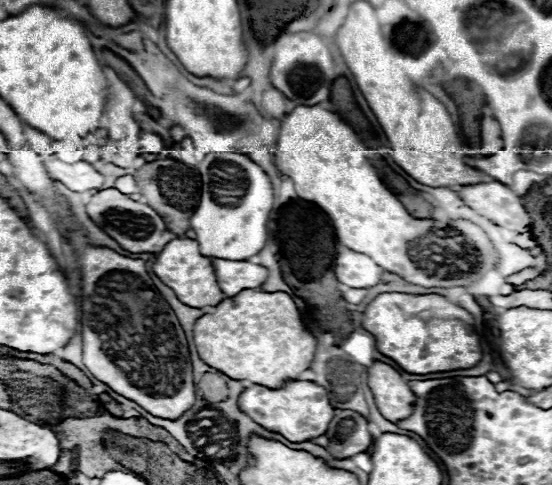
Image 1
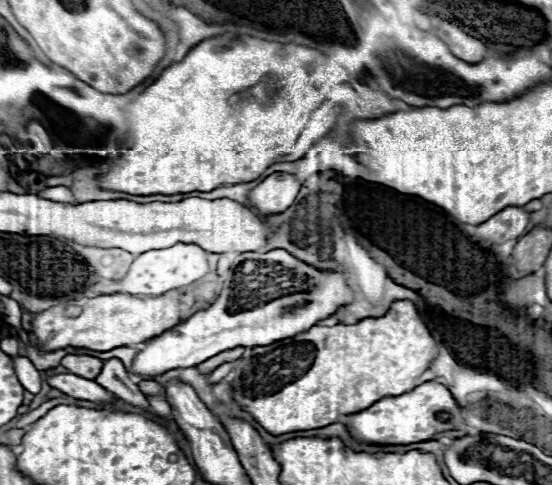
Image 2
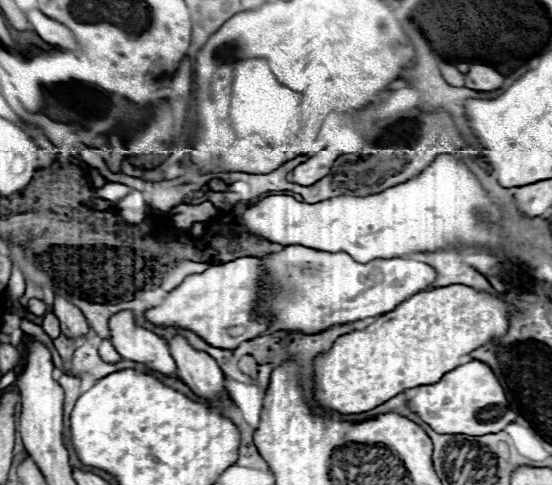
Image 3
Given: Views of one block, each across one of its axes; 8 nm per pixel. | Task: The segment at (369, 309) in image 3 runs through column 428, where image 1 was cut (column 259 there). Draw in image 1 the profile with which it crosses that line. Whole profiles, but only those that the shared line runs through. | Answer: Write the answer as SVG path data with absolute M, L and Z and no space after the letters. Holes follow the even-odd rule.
M212 258L212 266L216 268L216 278L222 292L228 296L236 296L246 288L260 288L260 284L268 276L268 270L264 266L246 260L238 262L238 260Z

